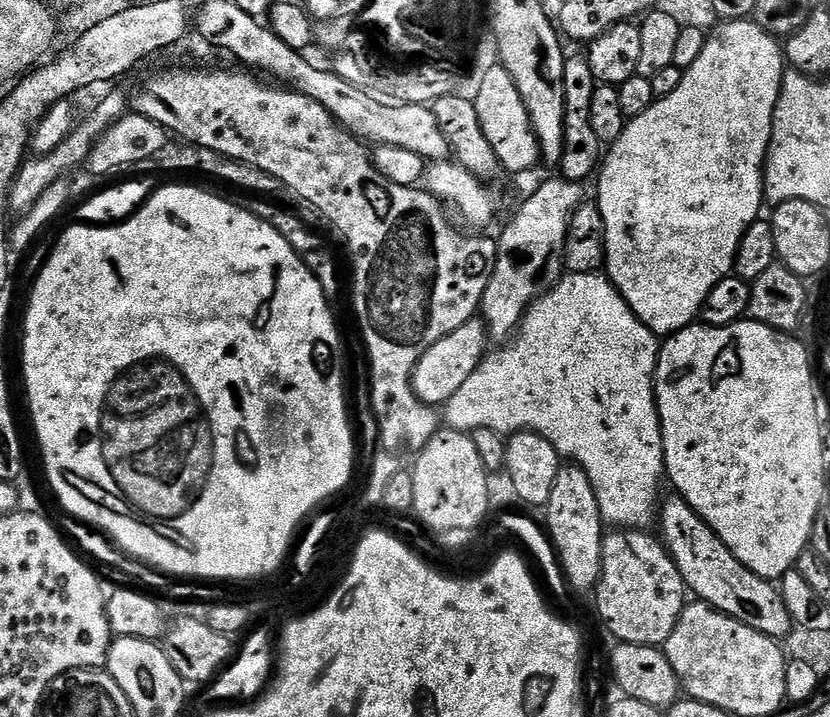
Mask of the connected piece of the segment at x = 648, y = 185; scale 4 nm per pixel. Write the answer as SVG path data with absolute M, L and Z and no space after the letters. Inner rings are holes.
M755 19L725 20L717 23L705 39L702 54L698 54L698 62L684 69L684 77L674 90L674 94L666 94L653 100L651 106L642 114L631 117L622 134L607 149L598 169L596 196L594 203L600 208L604 223L604 268L609 280L622 294L622 298L634 310L634 314L655 332L657 337L667 338L678 330L689 328L697 323L700 307L706 302L706 294L722 282L733 271L732 263L738 250L738 242L742 242L742 234L755 222L761 219L760 207L765 207L764 165L768 163L768 147L772 141L772 123L774 110L780 93L780 83L784 81L786 71L785 49L777 37L771 36L765 28L758 26Z

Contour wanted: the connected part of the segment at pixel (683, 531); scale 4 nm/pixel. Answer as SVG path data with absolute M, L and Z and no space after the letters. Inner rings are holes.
M672 494L658 508L659 535L666 545L669 556L682 574L685 589L692 592L697 601L716 608L719 612L734 617L738 622L773 638L787 637L794 625L786 602L780 597L777 585L754 574L710 530L708 523L678 494ZM665 503L665 504L664 504ZM664 535L664 536L663 536Z

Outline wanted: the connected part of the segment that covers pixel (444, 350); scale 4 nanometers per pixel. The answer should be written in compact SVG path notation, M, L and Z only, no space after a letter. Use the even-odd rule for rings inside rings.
M480 318L470 319L458 326L458 330L438 338L438 342L434 342L434 346L430 346L430 350L418 358L418 366L414 366L412 389L416 397L429 406L447 404L450 398L454 398L454 394L458 394L459 388L466 383L466 378L478 370L489 351L488 344L490 345L488 330Z

